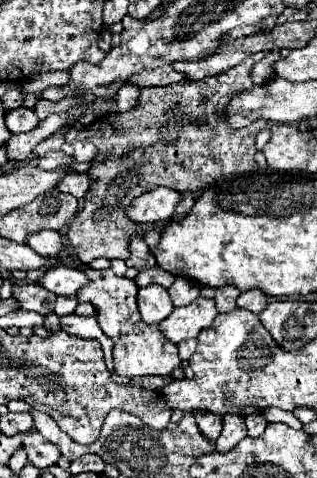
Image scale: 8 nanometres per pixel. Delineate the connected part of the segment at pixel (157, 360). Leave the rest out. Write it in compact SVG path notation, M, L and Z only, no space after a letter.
M67 253L69 261L75 265L75 269L83 271L89 279L87 285L83 285L77 291L79 303L91 303L97 311L97 323L103 329L105 335L109 335L115 343L115 371L117 375L127 377L139 377L139 375L171 375L173 369L181 367L181 359L177 353L177 345L171 343L161 331L159 325L147 325L137 309L137 285L131 279L117 277L111 269L95 271L87 265L81 265L73 253Z

